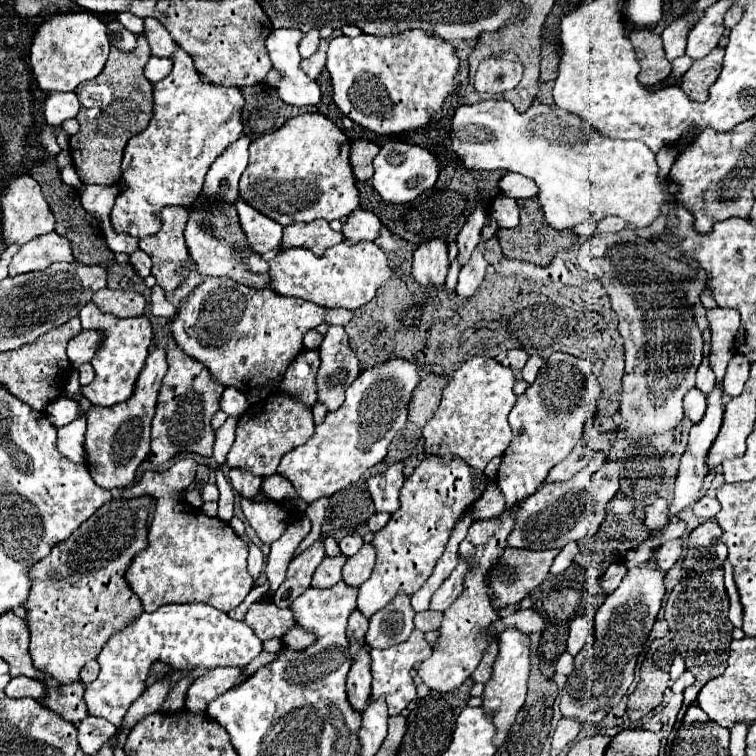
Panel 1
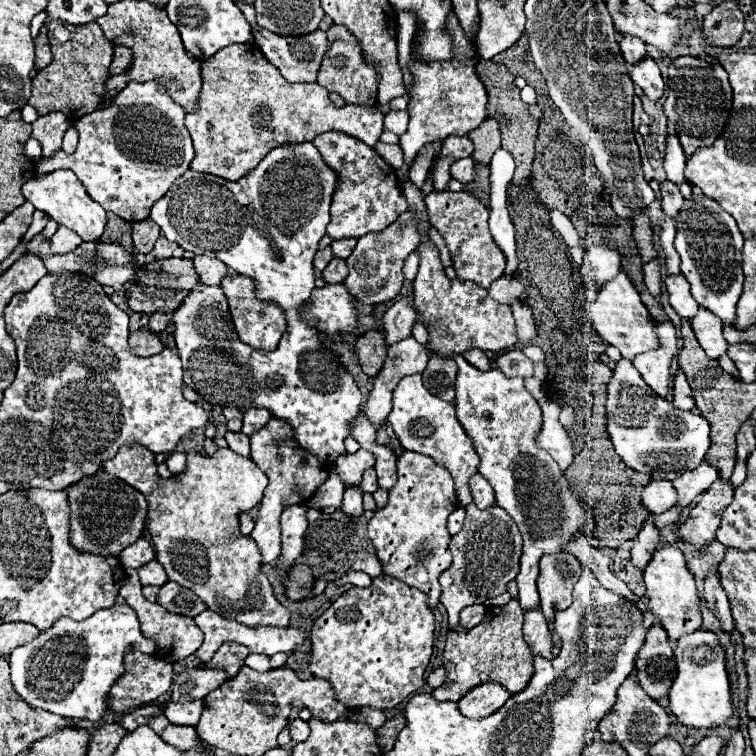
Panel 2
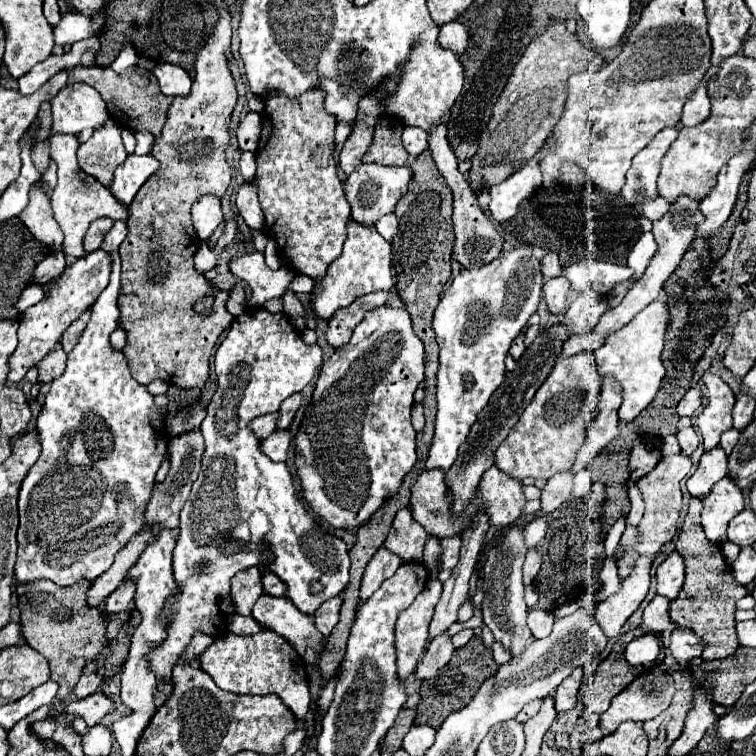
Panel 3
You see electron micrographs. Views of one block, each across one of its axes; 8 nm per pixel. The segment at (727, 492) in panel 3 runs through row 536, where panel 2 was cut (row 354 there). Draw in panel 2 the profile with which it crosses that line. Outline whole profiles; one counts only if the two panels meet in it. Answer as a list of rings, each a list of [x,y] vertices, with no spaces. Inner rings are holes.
[[[698,308],[698,314],[690,322],[700,346],[712,360],[718,360],[722,354],[726,354],[728,344],[722,338],[722,320],[718,320],[718,316],[706,312],[706,308]]]

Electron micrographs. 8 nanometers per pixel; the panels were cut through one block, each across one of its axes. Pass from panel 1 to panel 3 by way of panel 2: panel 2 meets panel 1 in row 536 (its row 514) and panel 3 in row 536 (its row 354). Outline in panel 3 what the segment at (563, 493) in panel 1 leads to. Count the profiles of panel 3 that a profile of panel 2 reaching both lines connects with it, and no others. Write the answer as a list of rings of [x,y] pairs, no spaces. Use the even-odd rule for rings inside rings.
[[[454,536],[454,538],[444,538],[442,542],[444,546],[444,554],[442,554],[442,570],[452,570],[458,564],[460,558],[460,546],[462,546],[462,538]]]

